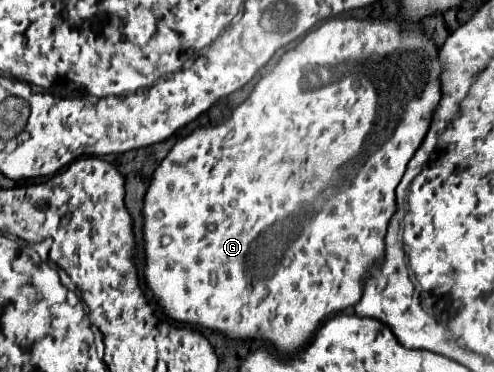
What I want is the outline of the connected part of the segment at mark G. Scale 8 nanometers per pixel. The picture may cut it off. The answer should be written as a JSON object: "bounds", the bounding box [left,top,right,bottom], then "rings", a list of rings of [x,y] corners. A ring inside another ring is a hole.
{"bounds":[142,17,444,355],"rings":[[[334,17],[322,23],[318,29],[310,31],[296,47],[280,48],[285,51],[276,67],[254,85],[250,97],[234,109],[232,117],[218,125],[194,129],[190,135],[180,139],[156,167],[142,205],[142,239],[144,281],[154,301],[168,319],[182,325],[218,331],[228,339],[262,339],[270,343],[270,347],[278,355],[290,355],[310,341],[310,337],[326,317],[356,305],[364,289],[362,275],[366,277],[370,269],[374,269],[374,265],[382,263],[384,235],[392,215],[396,213],[394,191],[414,151],[422,145],[422,139],[426,137],[432,123],[432,115],[440,105],[440,73],[444,71],[444,63],[438,57],[434,37],[426,29],[404,29],[396,19]],[[398,103],[402,103],[402,111],[396,109]]]}

